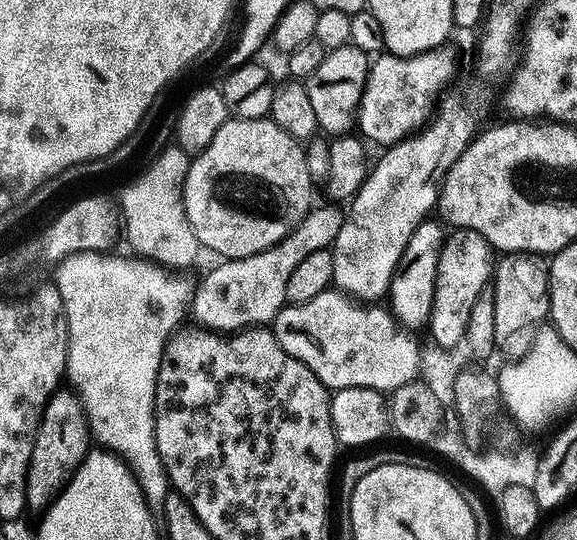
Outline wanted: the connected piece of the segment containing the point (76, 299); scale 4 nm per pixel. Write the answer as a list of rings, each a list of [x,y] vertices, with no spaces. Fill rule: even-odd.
[[[77,251],[70,254],[68,258],[63,259],[61,263],[57,264],[56,271],[58,271],[58,280],[56,286],[62,304],[66,310],[66,325],[68,328],[68,348],[66,351],[66,370],[68,372],[68,379],[70,377],[73,390],[77,391],[79,397],[82,399],[82,405],[86,409],[86,417],[90,420],[90,433],[95,440],[98,439],[103,448],[120,456],[123,463],[133,471],[138,478],[138,483],[142,487],[142,492],[146,495],[146,504],[149,505],[151,512],[161,512],[164,501],[167,495],[171,494],[172,488],[170,480],[166,478],[166,466],[162,463],[162,458],[158,452],[158,446],[154,440],[154,394],[156,393],[156,377],[158,370],[164,358],[166,344],[170,341],[170,336],[179,330],[180,324],[178,322],[182,319],[182,314],[187,314],[188,304],[192,299],[191,284],[186,284],[182,279],[169,279],[167,272],[163,268],[142,259],[134,260],[121,259],[115,253],[103,253],[101,251]],[[108,297],[122,297],[122,325],[146,325],[146,329],[150,329],[150,381],[146,383],[146,363],[140,363],[140,359],[122,359],[122,351],[114,351],[116,345],[112,345],[110,341],[116,341],[116,329],[108,329],[108,317],[112,319],[112,315],[108,315]]]

